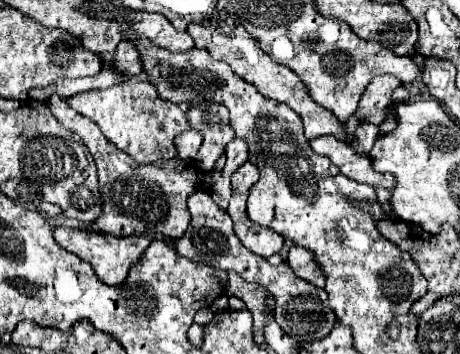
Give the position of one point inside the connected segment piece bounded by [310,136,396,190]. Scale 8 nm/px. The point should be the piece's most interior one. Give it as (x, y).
(358, 167)

